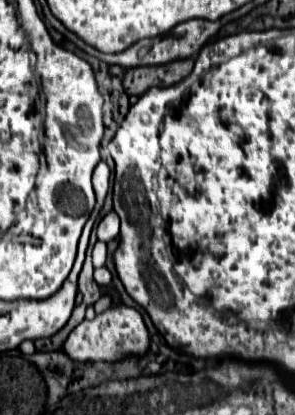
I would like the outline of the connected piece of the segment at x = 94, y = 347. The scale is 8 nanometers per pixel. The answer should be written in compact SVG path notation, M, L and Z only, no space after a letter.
M115 305L95 315L95 319L83 319L67 337L63 349L73 361L111 361L121 359L127 353L143 355L149 347L149 333L143 323L143 317L137 309L129 305Z

